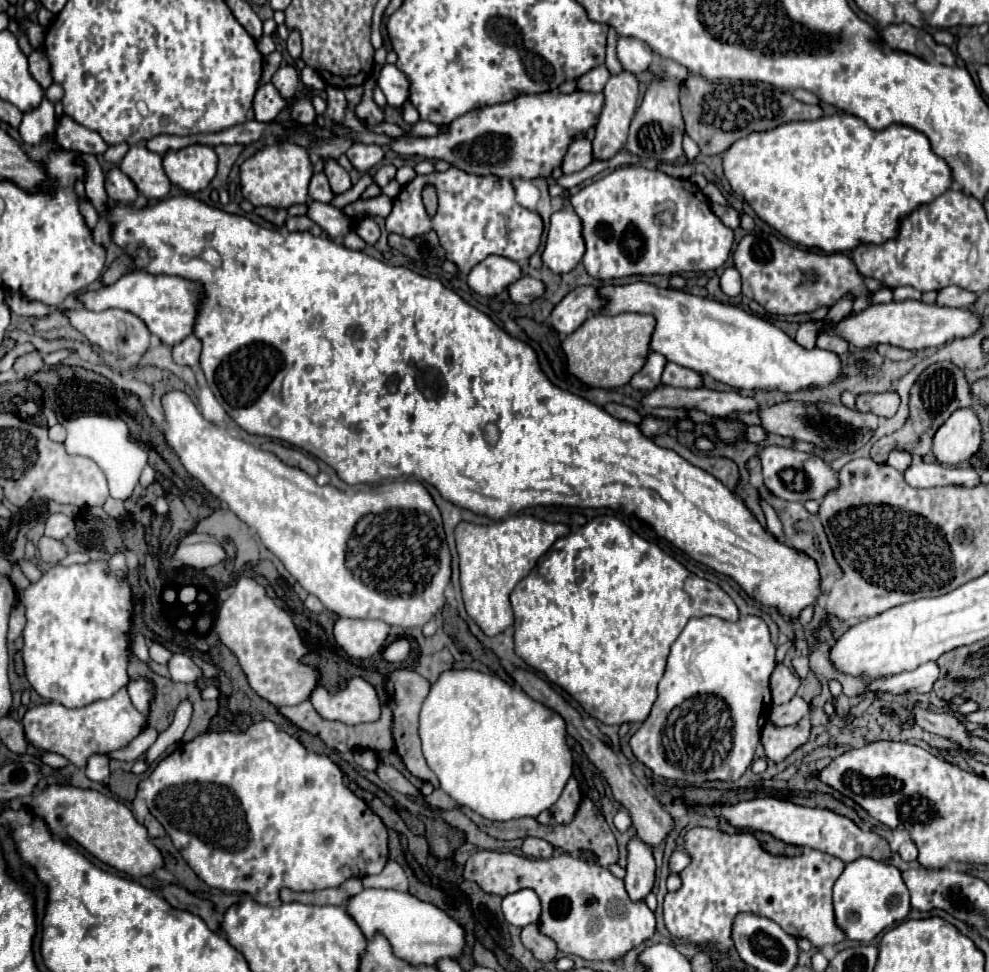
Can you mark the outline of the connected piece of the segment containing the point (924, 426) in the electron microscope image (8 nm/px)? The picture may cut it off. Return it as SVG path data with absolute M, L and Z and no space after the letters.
M937 362L927 366L909 392L909 418L897 432L879 438L871 448L871 458L879 464L887 462L887 454L891 450L907 450L915 456L925 456L931 450L933 432L955 412L957 408L969 408L973 404L973 396L969 392L967 378L961 368L953 362Z

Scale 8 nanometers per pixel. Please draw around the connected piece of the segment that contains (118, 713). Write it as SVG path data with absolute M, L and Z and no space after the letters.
M121 688L111 698L97 700L83 708L67 708L57 702L35 706L23 716L23 728L29 744L49 752L57 752L77 768L85 768L91 756L111 754L125 748L133 738L137 738L143 728L147 728L147 716L135 710L129 700L127 688Z

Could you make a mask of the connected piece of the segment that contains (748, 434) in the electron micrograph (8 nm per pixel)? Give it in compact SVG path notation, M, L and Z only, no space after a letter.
M745 426L743 434L745 434L745 440L749 440L753 444L757 444L757 442L761 442L765 438L765 430L761 426Z

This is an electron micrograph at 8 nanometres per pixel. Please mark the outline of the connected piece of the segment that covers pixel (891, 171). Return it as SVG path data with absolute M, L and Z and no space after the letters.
M833 114L833 116L823 116L817 120L807 120L807 122L787 122L781 124L773 130L765 130L765 132L751 132L749 136L733 142L729 146L727 152L723 152L723 172L727 182L731 184L733 192L739 194L753 210L755 214L767 222L771 228L775 228L779 234L783 234L785 238L789 238L795 244L807 246L807 248L819 248L823 252L847 252L857 248L859 244L883 244L891 238L897 236L897 224L901 218L905 218L913 208L917 208L919 204L927 204L931 200L935 200L937 196L941 196L949 186L951 186L951 172L949 166L945 164L945 160L941 160L929 146L929 140L925 134L909 128L909 126L901 126L901 124L893 124L885 130L869 130L865 126L865 122L861 122L859 118L851 116L851 114Z

